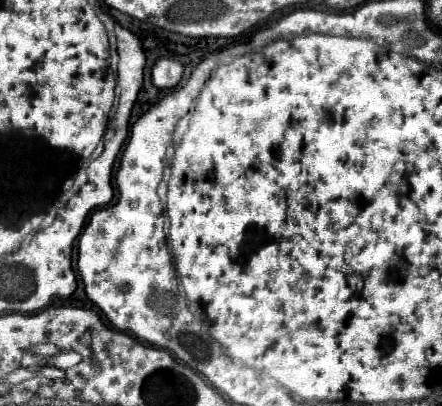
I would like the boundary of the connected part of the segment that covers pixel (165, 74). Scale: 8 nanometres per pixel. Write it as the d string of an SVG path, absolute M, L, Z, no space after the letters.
M160 57L152 67L152 83L158 89L174 89L182 79L184 67L174 57Z

